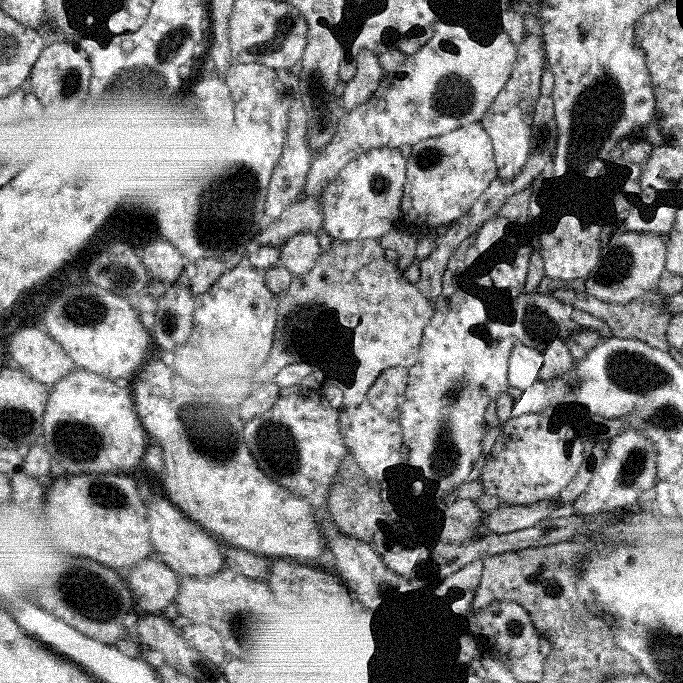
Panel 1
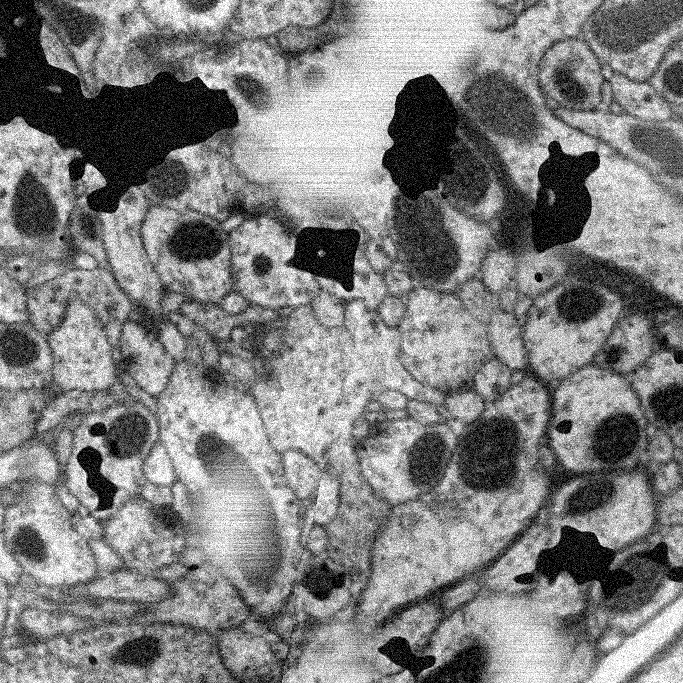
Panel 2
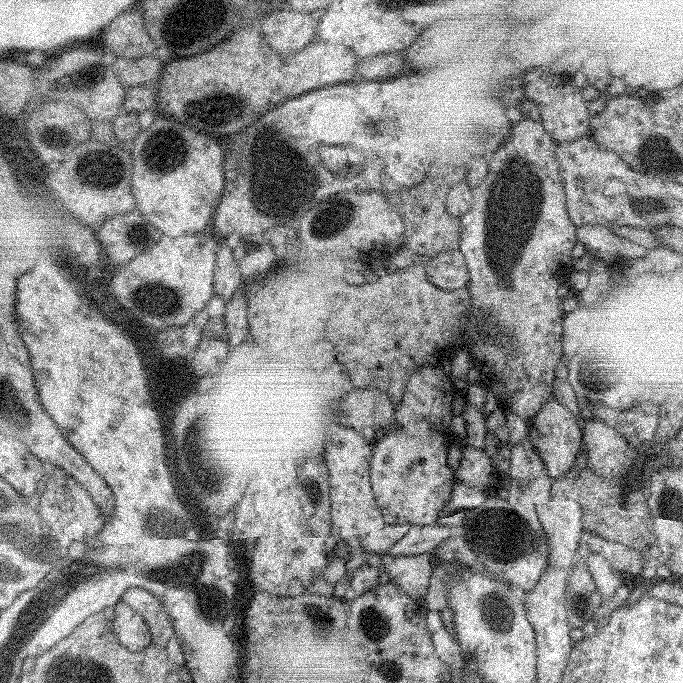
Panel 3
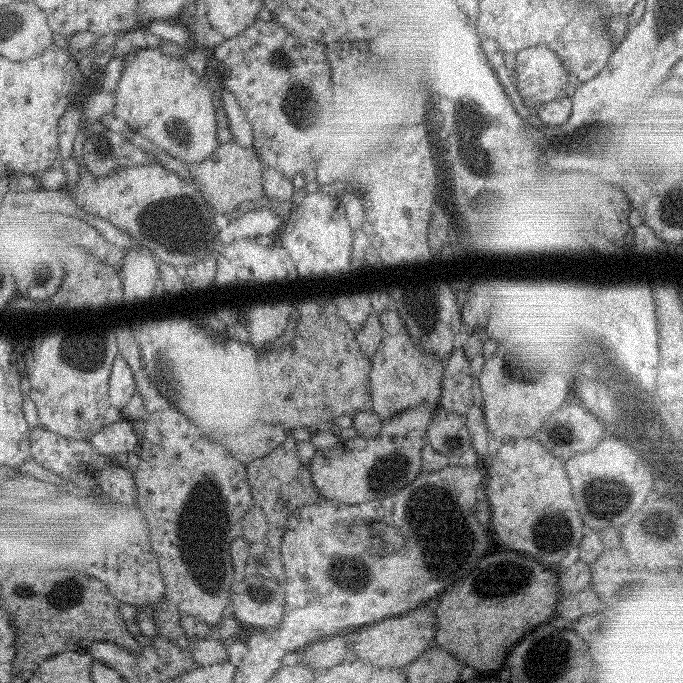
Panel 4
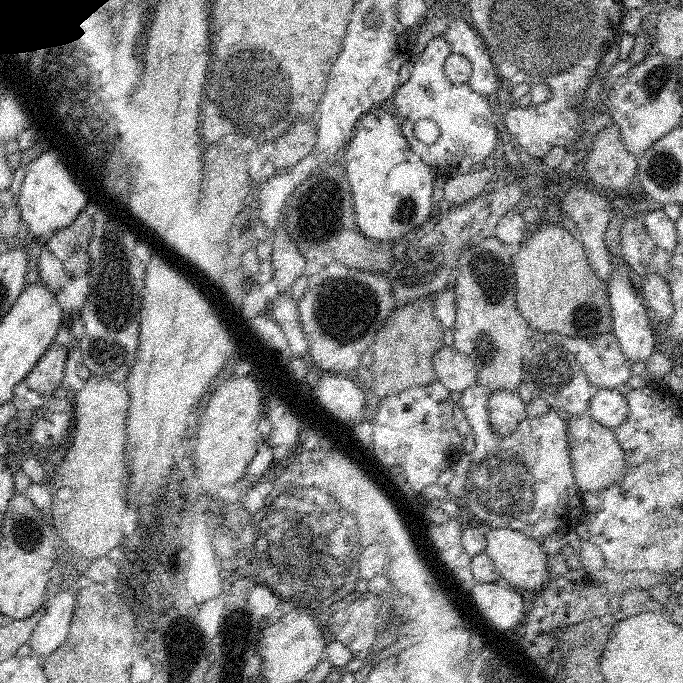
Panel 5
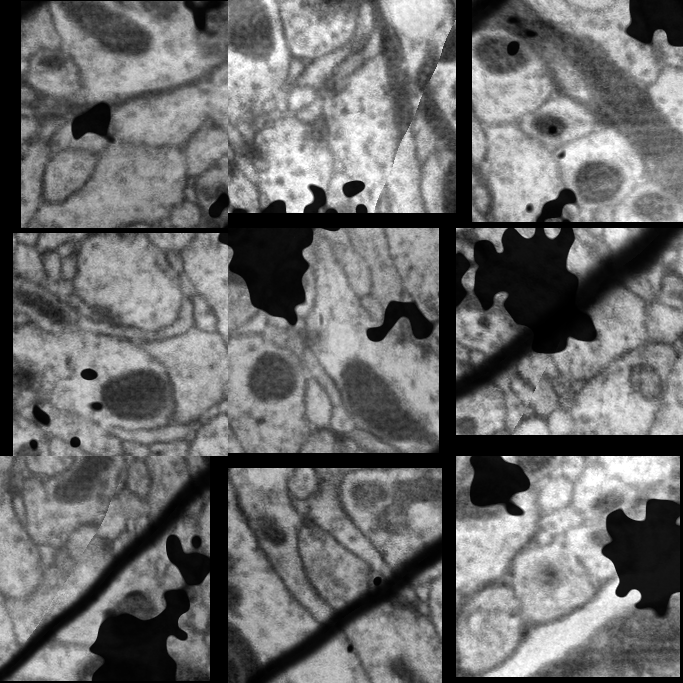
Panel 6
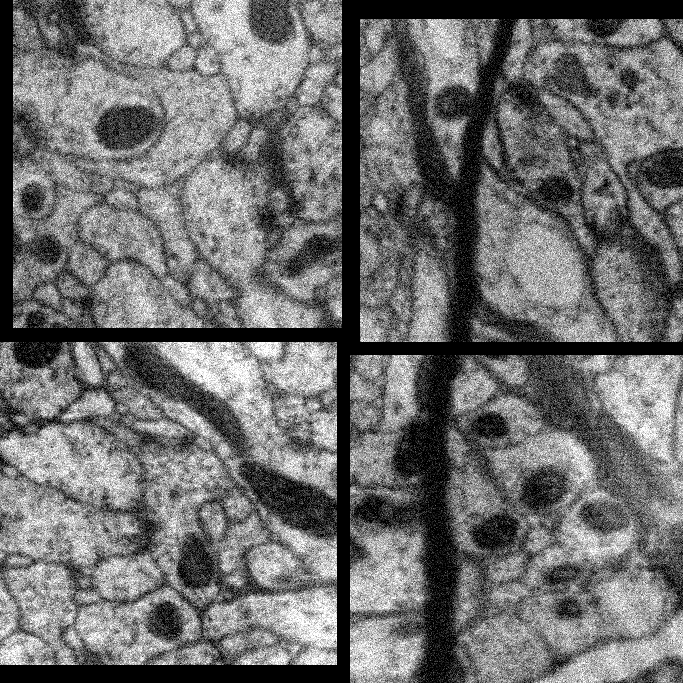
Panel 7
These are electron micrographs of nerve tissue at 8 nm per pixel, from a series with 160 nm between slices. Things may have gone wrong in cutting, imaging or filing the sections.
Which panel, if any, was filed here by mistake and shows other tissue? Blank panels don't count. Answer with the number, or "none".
5

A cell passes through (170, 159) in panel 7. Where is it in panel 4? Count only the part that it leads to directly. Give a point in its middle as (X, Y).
(236, 173)

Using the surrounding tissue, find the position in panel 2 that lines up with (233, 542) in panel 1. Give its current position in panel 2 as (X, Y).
(488, 555)

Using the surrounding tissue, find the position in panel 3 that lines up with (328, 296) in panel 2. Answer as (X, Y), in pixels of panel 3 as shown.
(353, 423)

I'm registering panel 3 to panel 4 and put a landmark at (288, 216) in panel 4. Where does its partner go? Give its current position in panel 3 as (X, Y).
(409, 541)

